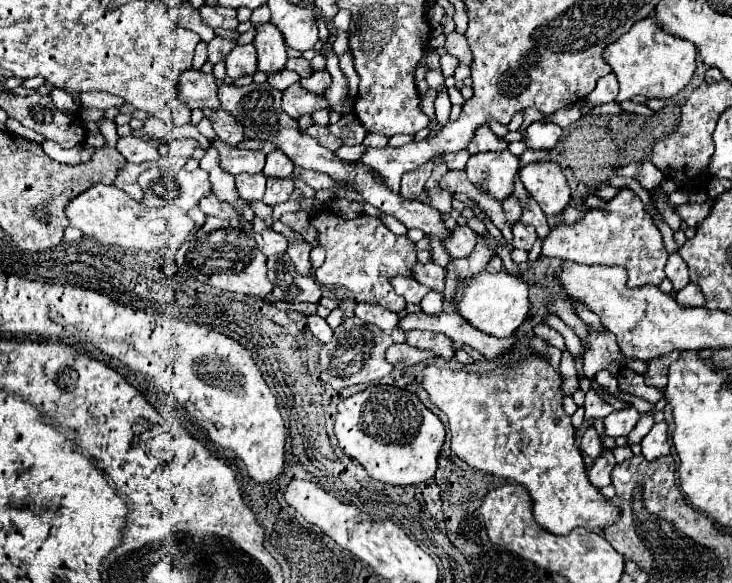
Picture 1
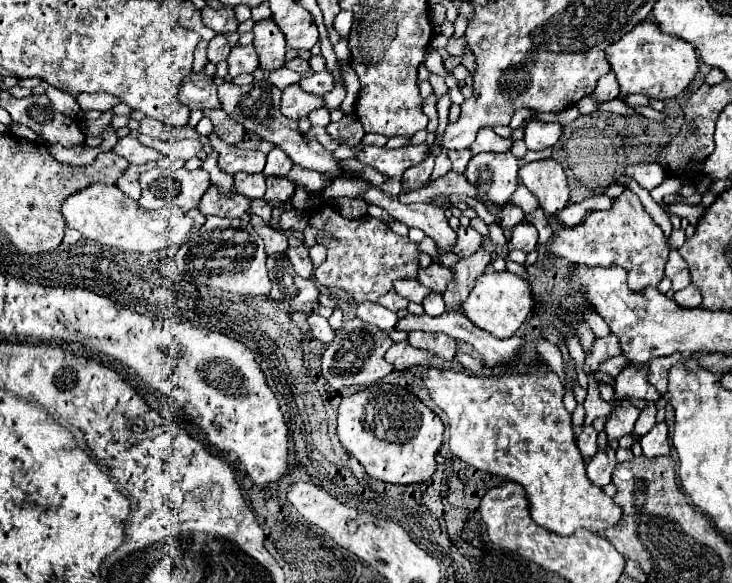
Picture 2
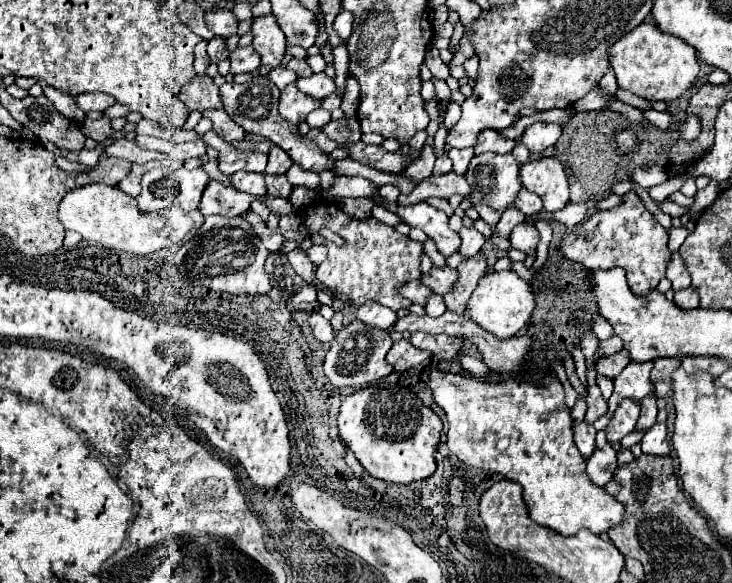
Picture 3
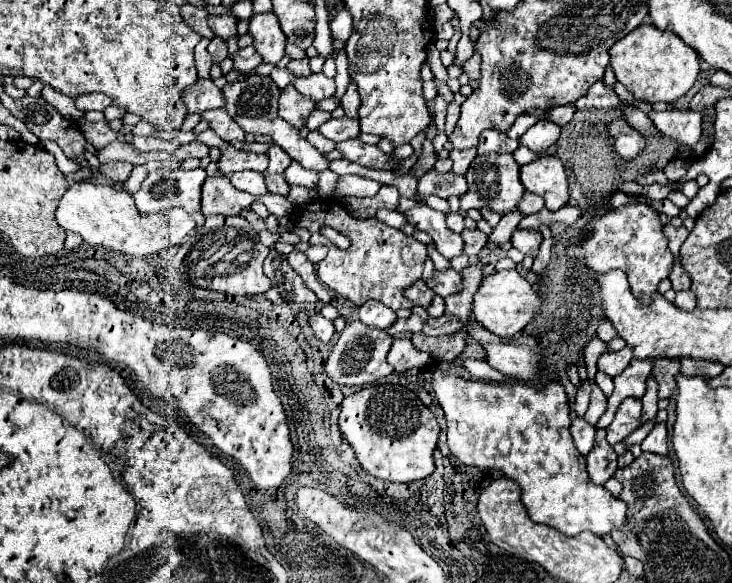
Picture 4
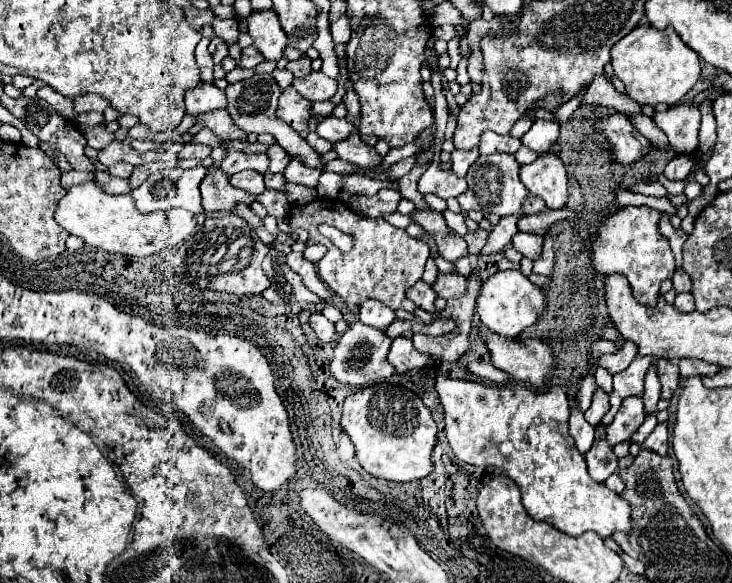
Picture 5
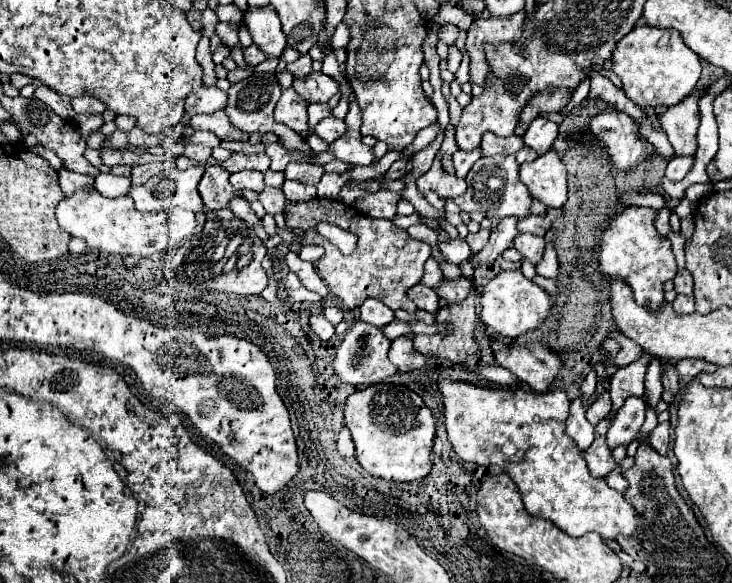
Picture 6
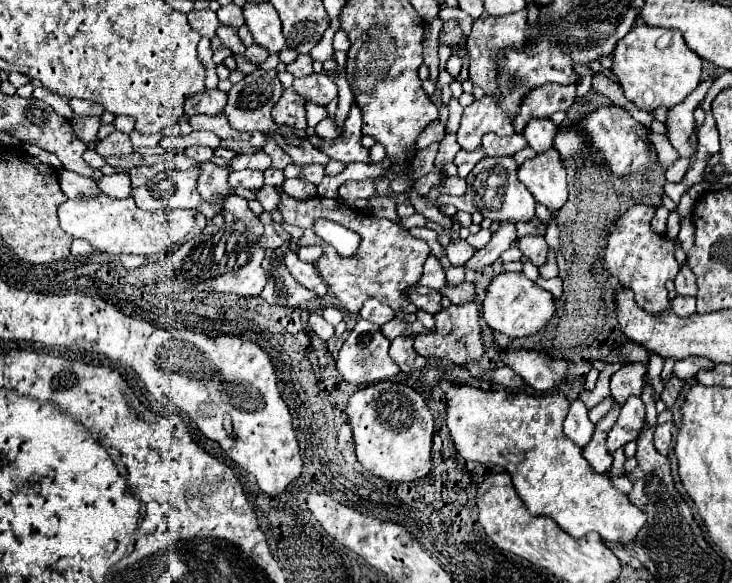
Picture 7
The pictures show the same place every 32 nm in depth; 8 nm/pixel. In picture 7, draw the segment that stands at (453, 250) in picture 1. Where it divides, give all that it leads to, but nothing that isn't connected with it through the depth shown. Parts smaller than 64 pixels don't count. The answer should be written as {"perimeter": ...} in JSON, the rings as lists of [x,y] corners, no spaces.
{"perimeter":[[[480,230],[478,234],[470,234],[468,236],[468,244],[472,244],[472,248],[476,248],[476,250],[480,250],[480,248],[484,248],[488,242],[490,242],[490,230]]]}

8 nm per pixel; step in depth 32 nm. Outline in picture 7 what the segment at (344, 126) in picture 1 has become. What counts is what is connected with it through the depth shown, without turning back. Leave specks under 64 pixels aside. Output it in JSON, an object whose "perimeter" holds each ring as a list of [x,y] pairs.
{"perimeter":[[[324,118],[322,122],[318,122],[316,126],[316,134],[318,136],[326,136],[326,138],[336,138],[340,134],[340,130],[336,128],[334,120],[332,118]]]}

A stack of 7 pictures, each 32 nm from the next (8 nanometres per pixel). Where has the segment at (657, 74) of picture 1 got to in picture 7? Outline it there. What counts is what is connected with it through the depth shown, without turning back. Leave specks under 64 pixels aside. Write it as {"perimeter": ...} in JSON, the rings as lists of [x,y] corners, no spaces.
{"perimeter":[[[642,22],[618,40],[612,58],[612,74],[618,78],[624,96],[644,112],[654,112],[656,108],[674,108],[692,90],[696,90],[702,76],[702,60],[686,46],[680,30],[656,28]]]}

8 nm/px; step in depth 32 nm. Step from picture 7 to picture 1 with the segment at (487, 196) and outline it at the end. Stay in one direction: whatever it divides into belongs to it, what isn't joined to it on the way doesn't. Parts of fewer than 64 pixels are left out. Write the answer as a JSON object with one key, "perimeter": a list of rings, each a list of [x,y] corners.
{"perimeter":[[[508,150],[474,154],[468,160],[468,180],[488,192],[494,200],[504,202],[514,192],[514,178],[520,170],[520,162]]]}

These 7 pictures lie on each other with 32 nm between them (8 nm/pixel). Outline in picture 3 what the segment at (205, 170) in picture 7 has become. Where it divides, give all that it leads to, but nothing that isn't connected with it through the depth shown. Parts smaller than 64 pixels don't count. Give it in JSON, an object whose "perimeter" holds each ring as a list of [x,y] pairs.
{"perimeter":[[[210,180],[204,188],[204,194],[202,194],[200,212],[204,216],[208,216],[208,214],[240,216],[250,208],[250,204],[254,200],[256,200],[254,196],[250,196],[246,192],[238,192],[232,184]]]}

